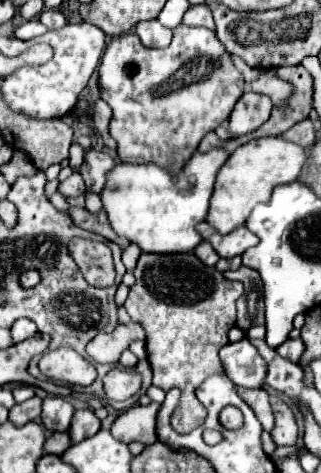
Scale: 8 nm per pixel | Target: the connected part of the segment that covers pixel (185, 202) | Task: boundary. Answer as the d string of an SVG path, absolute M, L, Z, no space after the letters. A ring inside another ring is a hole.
M212 148L206 154L194 152L178 176L170 176L156 164L116 164L106 174L106 184L98 194L112 230L138 244L142 252L192 252L202 242L194 226L206 218L216 174L226 158L228 152L224 148Z

